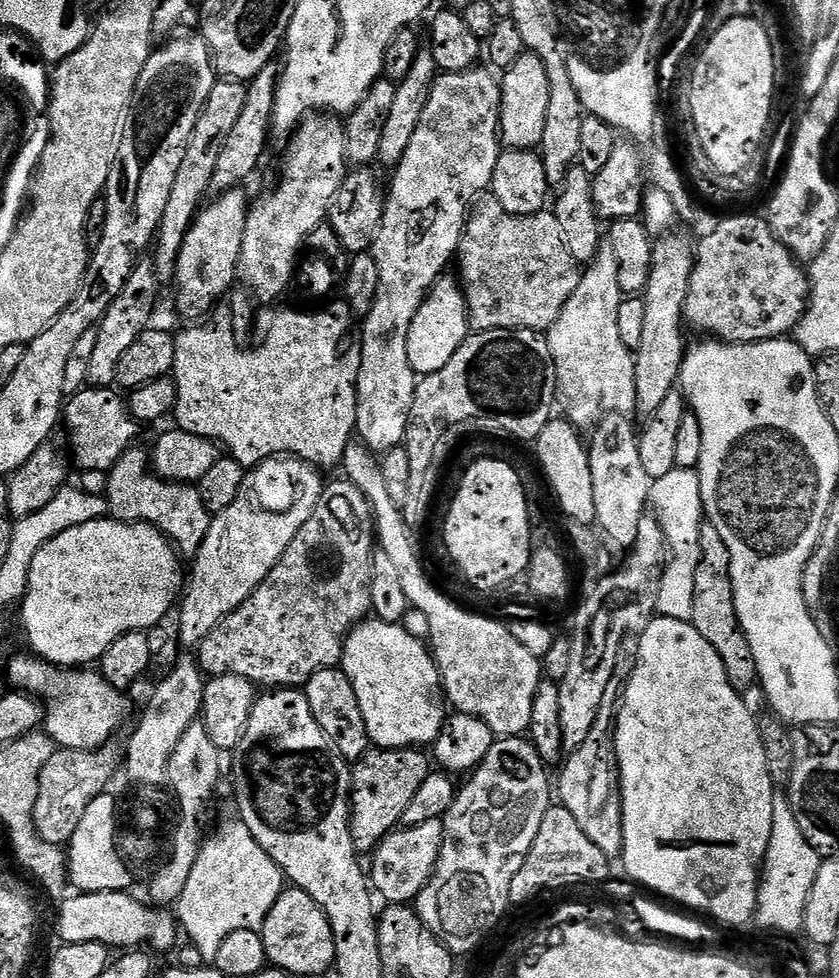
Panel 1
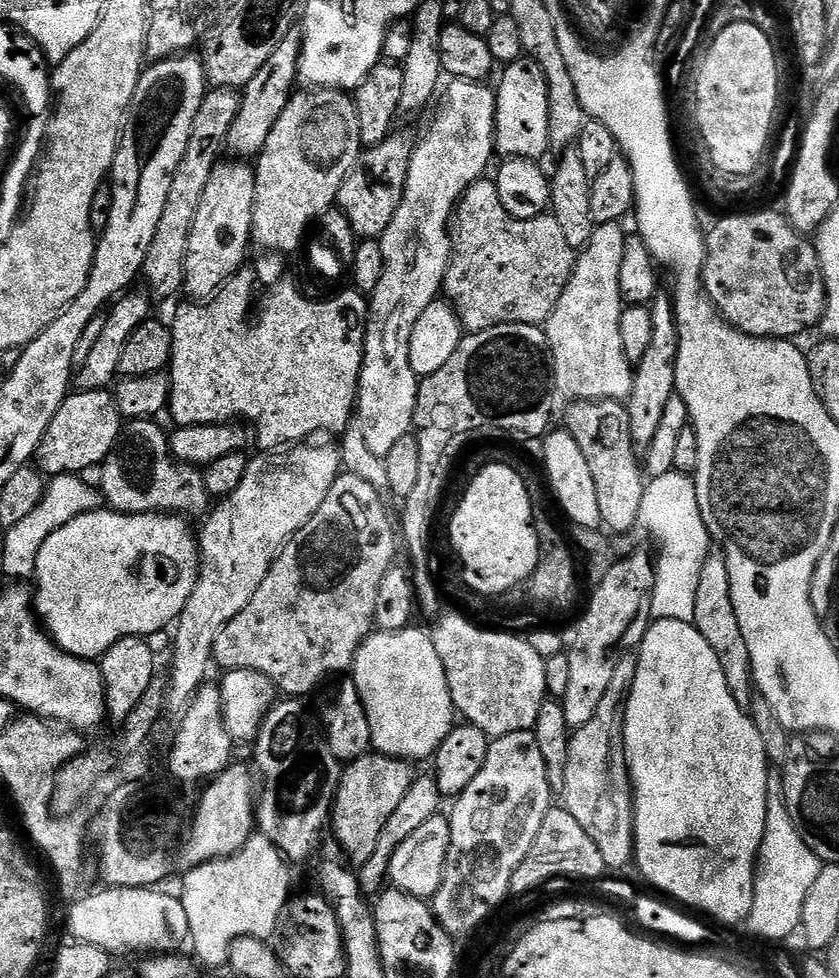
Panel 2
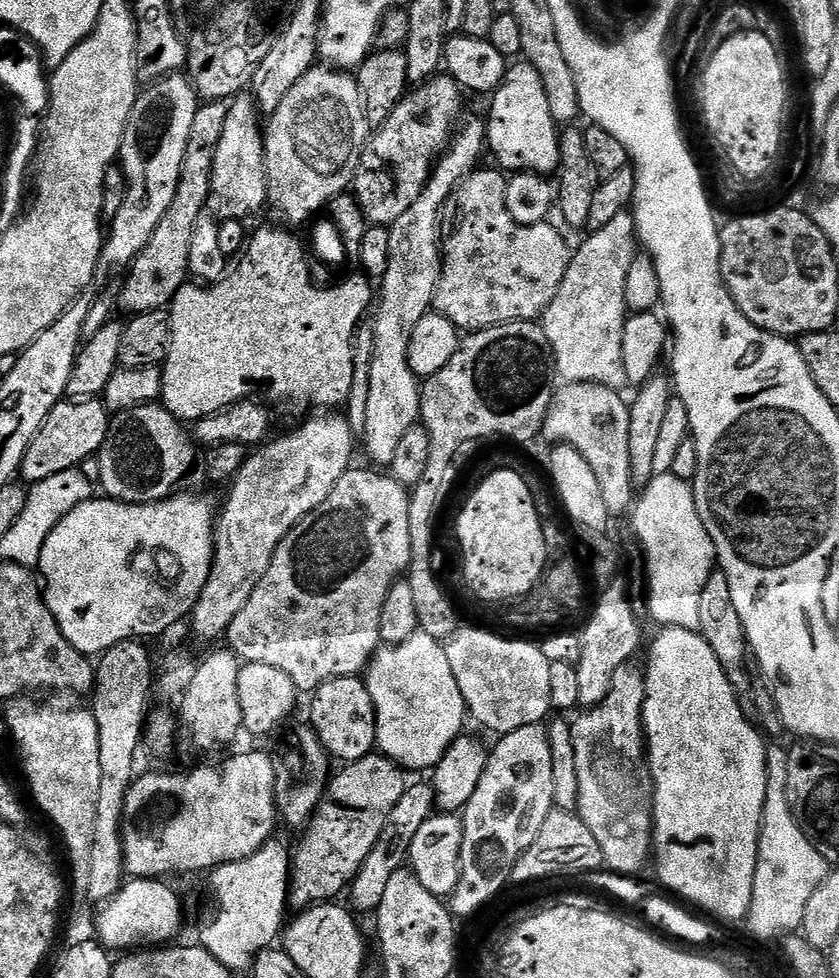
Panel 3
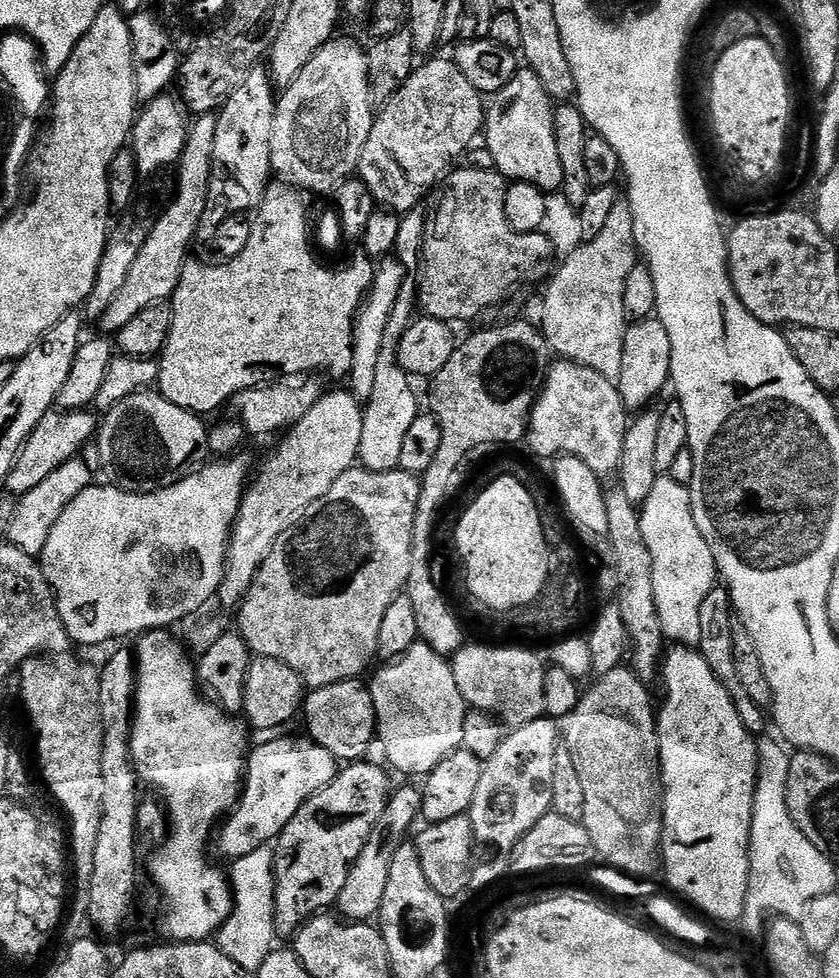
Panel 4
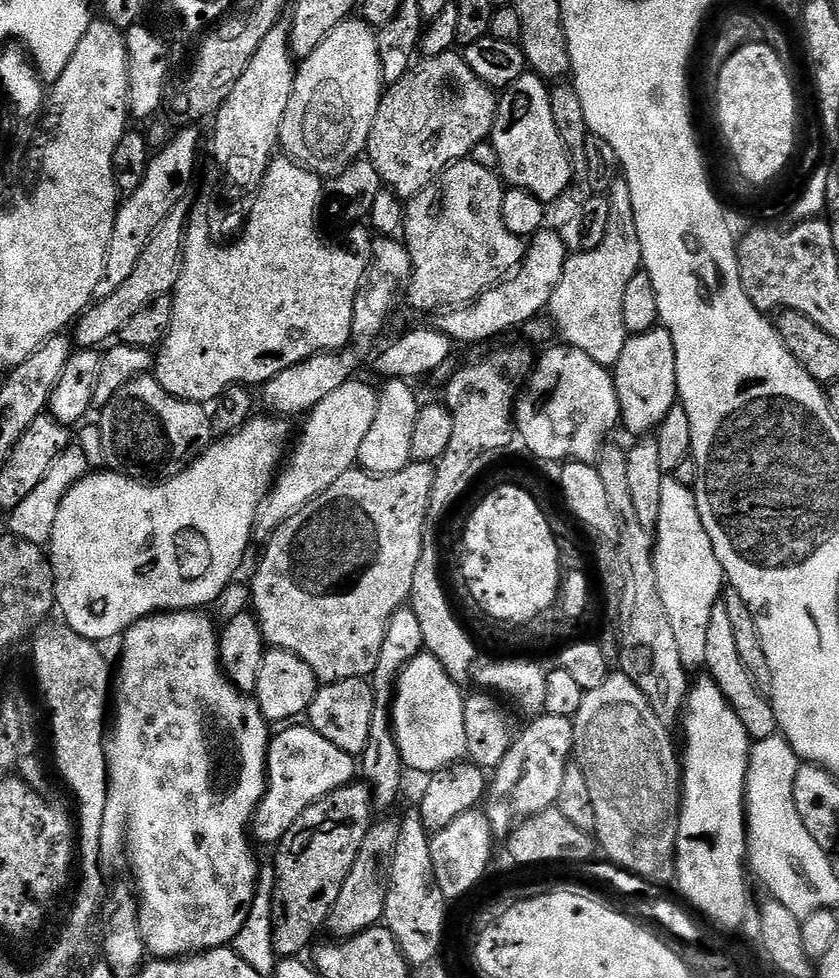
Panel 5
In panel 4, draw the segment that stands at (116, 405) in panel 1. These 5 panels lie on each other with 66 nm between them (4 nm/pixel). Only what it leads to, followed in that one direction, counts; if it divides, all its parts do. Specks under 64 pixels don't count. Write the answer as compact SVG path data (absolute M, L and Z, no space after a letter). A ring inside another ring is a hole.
M53 410L42 414L42 422L38 422L38 426L34 426L34 430L20 447L20 453L14 466L10 466L10 474L6 474L6 482L2 485L3 491L13 498L30 494L30 490L34 490L34 486L39 486L53 470L58 470L58 466L62 466L62 462L77 459L80 451L87 444L93 443L97 431L97 417L88 410L75 412Z

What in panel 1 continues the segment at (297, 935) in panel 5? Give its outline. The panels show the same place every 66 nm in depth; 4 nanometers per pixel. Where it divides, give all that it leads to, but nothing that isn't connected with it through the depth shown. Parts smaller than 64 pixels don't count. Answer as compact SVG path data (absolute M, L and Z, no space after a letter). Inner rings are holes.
M369 747L368 752L360 760L355 761L352 768L352 803L350 805L350 819L352 822L352 841L357 853L371 853L379 848L384 837L393 831L403 821L406 814L406 806L418 794L422 782L426 782L430 765L423 756L420 748L378 748Z

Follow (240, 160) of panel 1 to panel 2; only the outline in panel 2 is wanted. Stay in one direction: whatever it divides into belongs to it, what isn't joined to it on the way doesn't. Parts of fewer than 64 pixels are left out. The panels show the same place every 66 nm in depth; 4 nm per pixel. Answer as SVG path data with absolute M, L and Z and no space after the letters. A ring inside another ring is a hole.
M294 30L290 34L286 34L286 38L282 38L282 42L278 42L274 54L270 54L270 58L266 58L266 62L258 70L258 74L254 74L254 78L250 78L250 82L243 88L238 118L234 118L234 122L230 126L226 145L227 151L229 153L232 151L236 155L233 157L244 162L255 161L266 146L266 138L270 138L270 130L274 130L274 122L278 122L278 118L282 118L282 110L286 110L286 106L292 101L294 89L297 87L295 84L298 84L300 75L301 43L302 36L299 31Z

